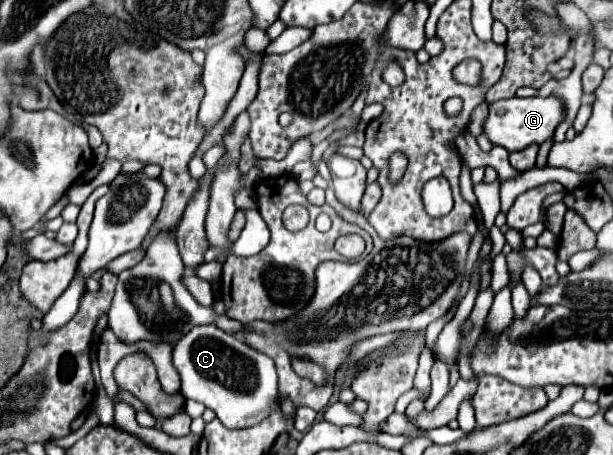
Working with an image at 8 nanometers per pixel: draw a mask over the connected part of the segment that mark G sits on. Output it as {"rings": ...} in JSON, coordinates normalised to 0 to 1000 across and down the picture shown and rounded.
{"rings":[[[871,211],[871,215],[832,215],[832,220],[812,220],[799,229],[799,251],[790,273],[790,295],[799,303],[803,316],[822,321],[829,334],[845,334],[868,316],[884,316],[897,303],[904,303],[907,281],[917,273],[923,255],[923,233],[907,211]]]}

